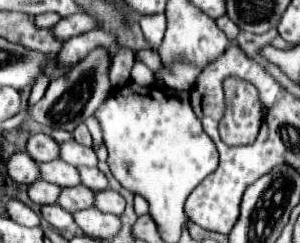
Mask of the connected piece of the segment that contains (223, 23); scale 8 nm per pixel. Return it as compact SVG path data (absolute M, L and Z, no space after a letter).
M221 16L221 18L217 18L215 22L217 22L217 26L225 32L225 36L227 36L229 40L235 40L235 36L239 34L239 28L237 28L227 16Z

